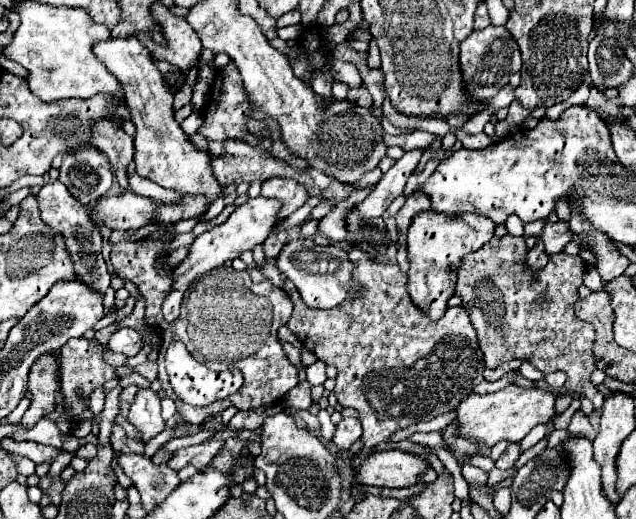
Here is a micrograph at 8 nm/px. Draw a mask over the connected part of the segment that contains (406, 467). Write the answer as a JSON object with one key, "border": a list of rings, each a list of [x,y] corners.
{"border":[[[380,451],[368,457],[368,463],[362,463],[362,467],[356,473],[356,479],[364,485],[376,485],[376,487],[410,487],[420,483],[420,477],[430,469],[428,461],[400,451]]]}

